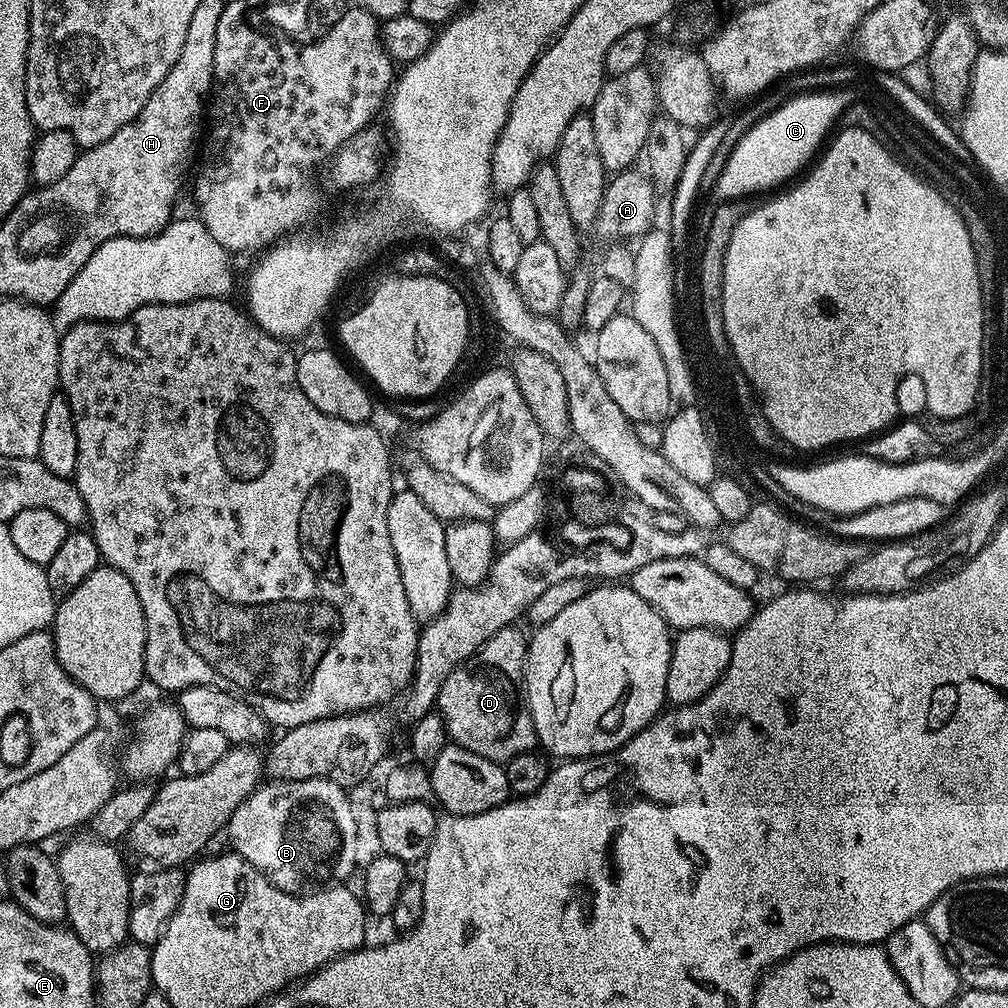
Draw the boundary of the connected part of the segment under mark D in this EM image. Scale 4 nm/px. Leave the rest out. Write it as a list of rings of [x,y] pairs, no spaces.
[[[509,626],[507,628],[503,628],[502,630],[498,630],[498,634],[491,636],[491,638],[486,641],[485,644],[482,645],[481,648],[479,648],[479,650],[475,652],[475,654],[471,656],[469,660],[463,660],[456,667],[456,669],[449,674],[449,676],[446,678],[446,682],[442,682],[440,693],[436,699],[436,708],[438,709],[439,715],[443,719],[444,727],[448,729],[448,735],[451,743],[453,745],[465,748],[466,750],[470,750],[479,756],[485,756],[486,759],[492,760],[494,763],[501,766],[507,764],[510,758],[514,758],[518,754],[533,751],[538,744],[536,738],[536,727],[532,721],[531,714],[528,713],[527,703],[525,703],[525,701],[522,699],[522,689],[524,687],[524,666],[528,659],[528,640],[526,639],[526,636],[523,636],[523,634],[519,632],[518,629],[519,627]]]

